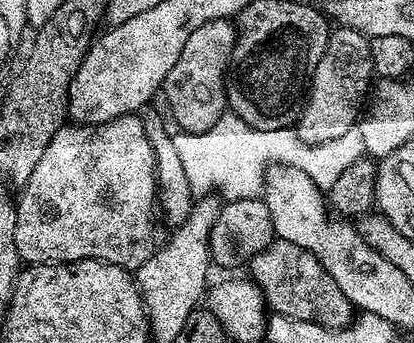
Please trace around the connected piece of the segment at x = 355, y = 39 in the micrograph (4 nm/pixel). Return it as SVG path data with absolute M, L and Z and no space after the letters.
M335 27L316 66L306 106L298 118L296 131L299 138L309 144L319 144L332 142L340 138L340 134L348 134L348 130L359 122L360 109L372 88L370 76L373 72L368 37L351 28Z

